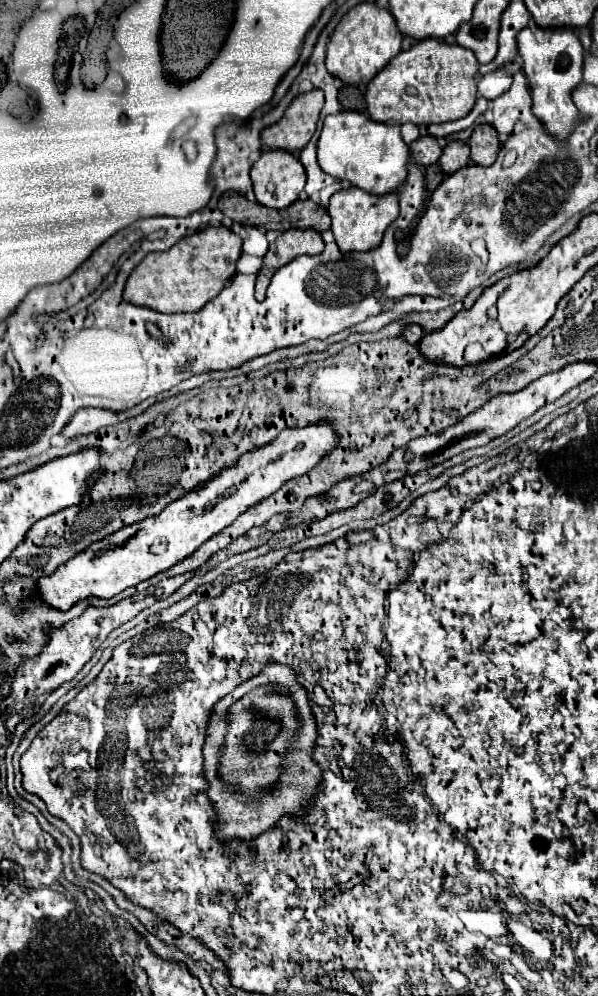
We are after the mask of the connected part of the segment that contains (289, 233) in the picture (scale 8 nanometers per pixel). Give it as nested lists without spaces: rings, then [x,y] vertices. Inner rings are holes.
[[[292,228],[282,232],[274,246],[270,246],[268,254],[264,256],[264,264],[262,270],[258,274],[256,280],[256,300],[264,300],[266,288],[270,284],[270,278],[274,276],[274,272],[288,264],[292,258],[300,256],[300,254],[320,254],[324,250],[324,240],[320,236],[320,232],[316,230],[300,230],[300,228]]]

